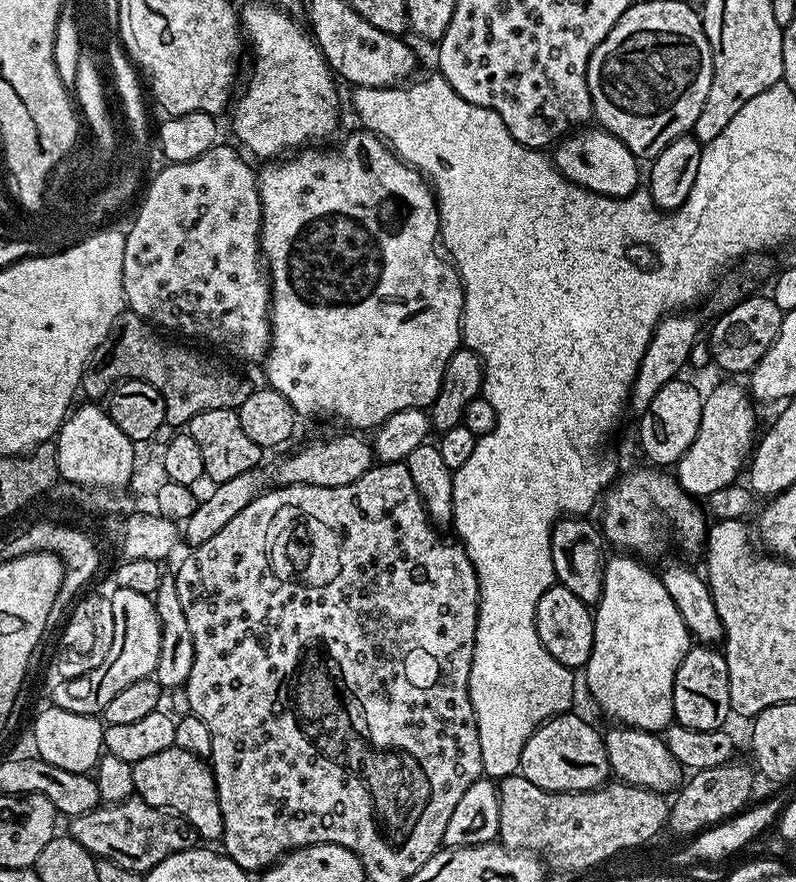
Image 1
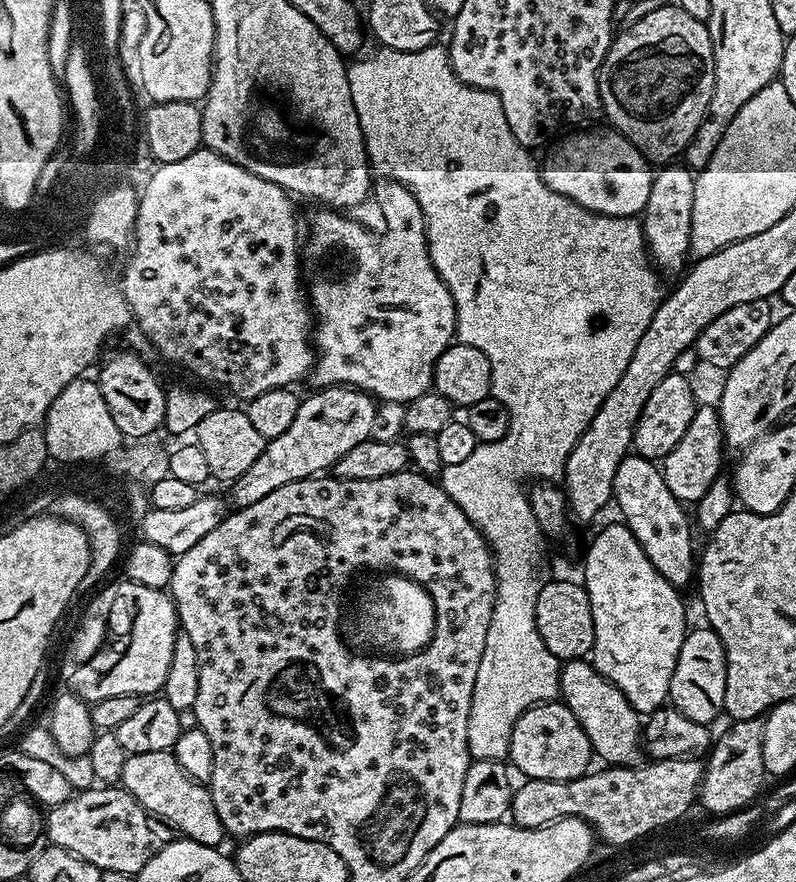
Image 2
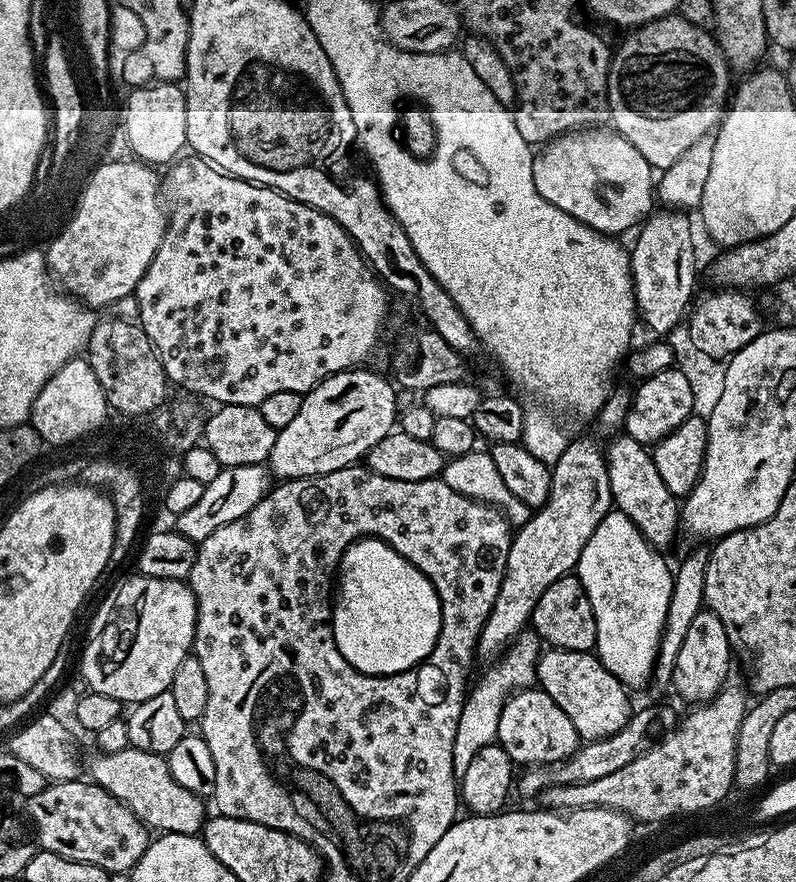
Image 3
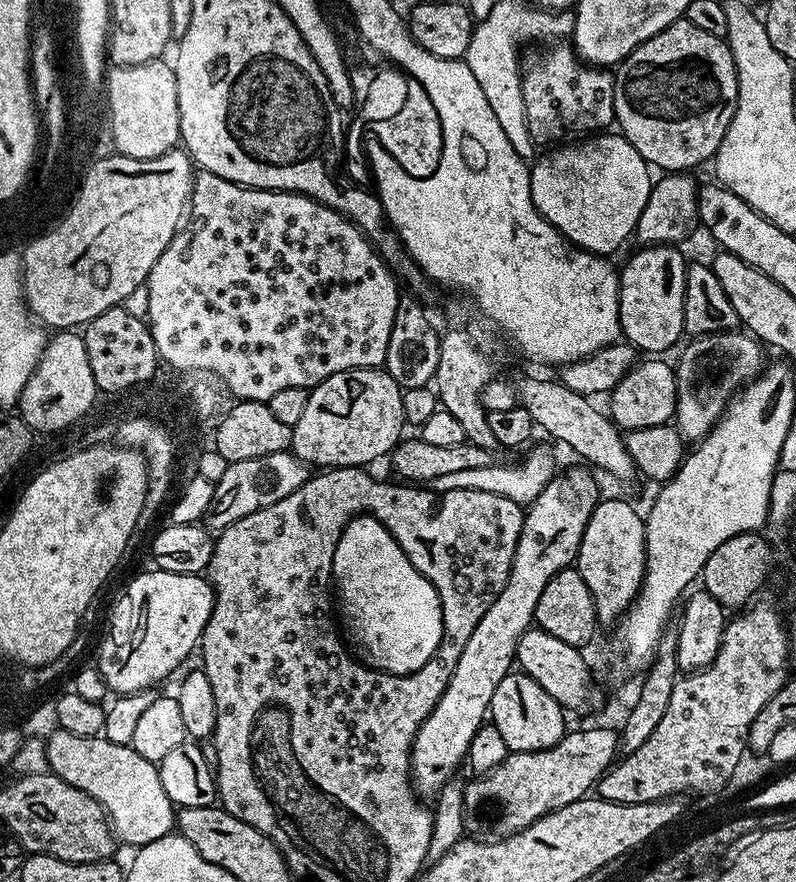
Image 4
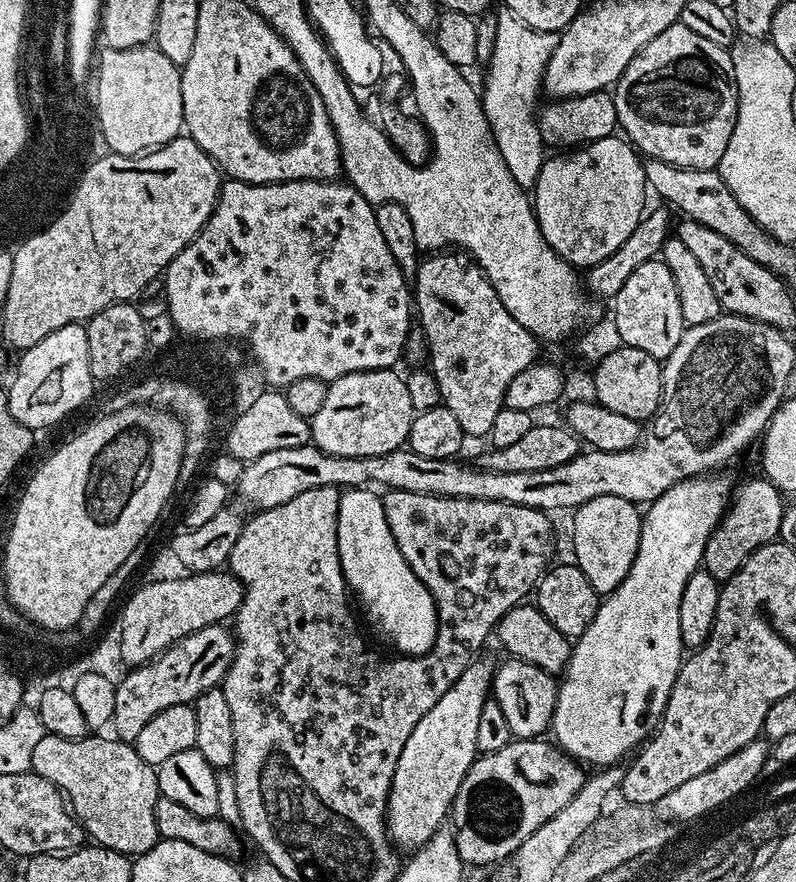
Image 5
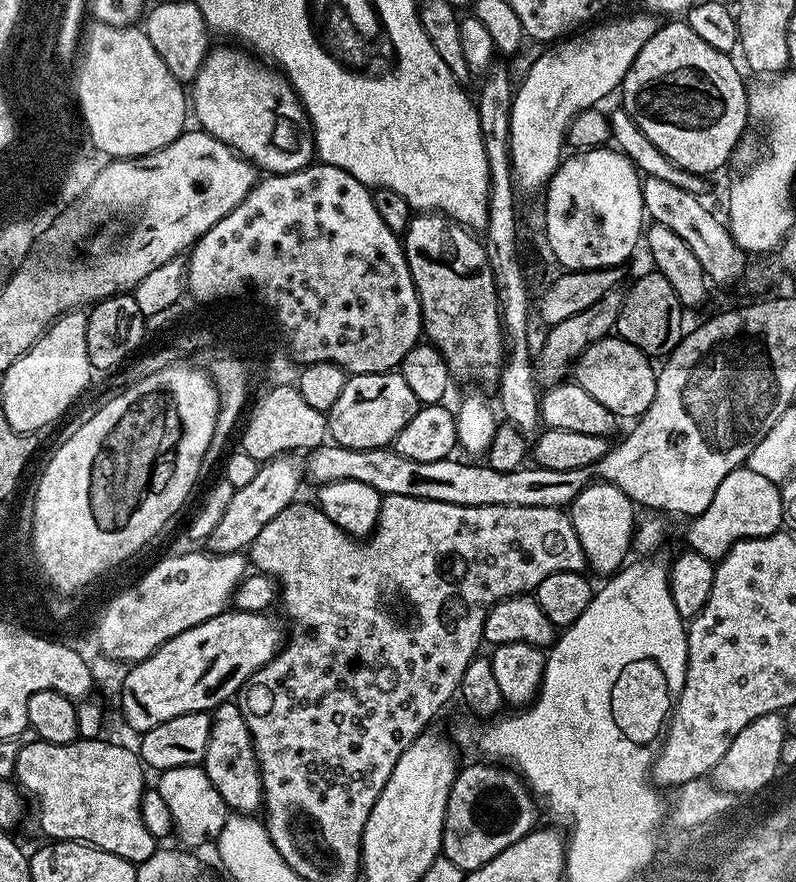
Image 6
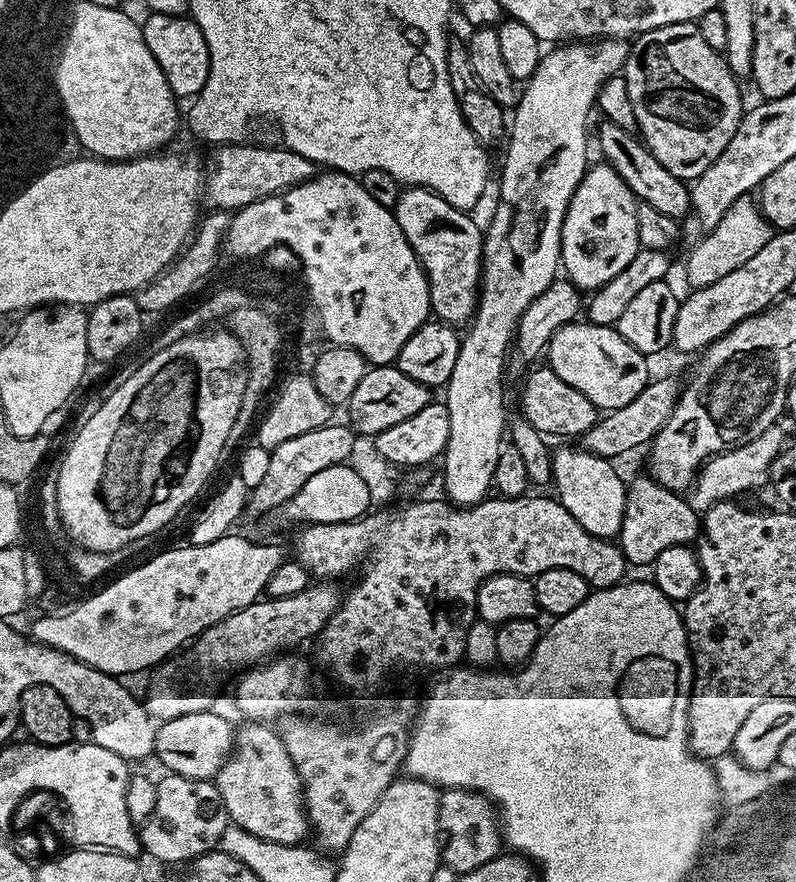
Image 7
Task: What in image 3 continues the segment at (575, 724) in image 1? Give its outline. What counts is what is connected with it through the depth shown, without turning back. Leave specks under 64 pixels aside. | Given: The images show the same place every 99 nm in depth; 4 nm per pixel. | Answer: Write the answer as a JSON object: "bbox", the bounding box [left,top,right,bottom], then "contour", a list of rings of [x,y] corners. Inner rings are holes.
{"bbox":[498,686,582,766],"contour":[[[533,686],[522,688],[519,692],[512,693],[500,711],[498,718],[498,743],[510,754],[513,765],[520,766],[547,766],[558,764],[567,760],[576,753],[582,741],[574,730],[574,722],[566,718],[565,712],[539,688]]]}

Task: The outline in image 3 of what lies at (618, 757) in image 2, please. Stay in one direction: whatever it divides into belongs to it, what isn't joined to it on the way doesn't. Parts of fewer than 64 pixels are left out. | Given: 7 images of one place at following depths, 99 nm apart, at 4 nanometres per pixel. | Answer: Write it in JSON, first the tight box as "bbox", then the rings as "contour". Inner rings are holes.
{"bbox":[536,648,634,741],"contour":[[[548,648],[541,651],[536,665],[536,684],[565,712],[566,718],[574,722],[574,730],[581,741],[601,740],[628,724],[634,705],[628,701],[629,689],[614,678],[606,666],[592,652]]]}

